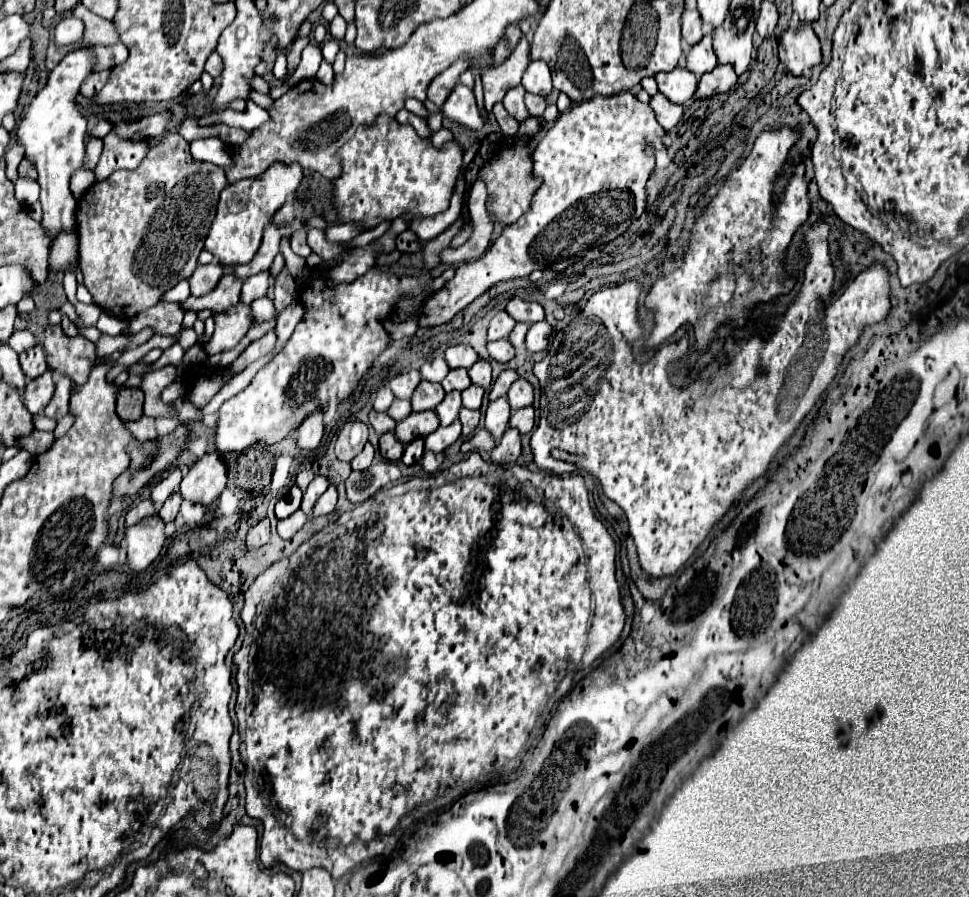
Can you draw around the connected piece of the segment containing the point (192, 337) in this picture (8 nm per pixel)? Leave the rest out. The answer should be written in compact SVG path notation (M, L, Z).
M183 328L181 334L179 334L179 338L177 338L177 342L183 346L183 350L189 350L191 346L197 344L197 334L195 334L195 330L193 330L193 328Z

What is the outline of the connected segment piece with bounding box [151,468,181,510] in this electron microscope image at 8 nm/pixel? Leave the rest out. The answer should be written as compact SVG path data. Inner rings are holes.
M175 468L167 478L163 478L153 490L151 490L151 502L155 504L155 508L159 510L163 506L163 502L179 488L181 482L181 472Z

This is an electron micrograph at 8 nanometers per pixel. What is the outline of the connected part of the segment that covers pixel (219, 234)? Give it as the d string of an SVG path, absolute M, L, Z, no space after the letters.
M271 164L263 174L247 180L239 180L231 186L227 186L221 192L217 216L211 224L209 236L205 238L205 250L215 256L221 264L237 266L247 264L257 254L261 246L261 236L265 226L273 220L271 216L285 204L287 196L293 194L303 178L303 170L299 164Z

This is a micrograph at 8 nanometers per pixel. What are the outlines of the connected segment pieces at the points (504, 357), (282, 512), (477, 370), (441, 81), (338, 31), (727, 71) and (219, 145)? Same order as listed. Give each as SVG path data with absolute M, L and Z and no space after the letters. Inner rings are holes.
M507 338L499 340L499 342L489 342L487 350L489 350L489 356L497 362L509 362L515 356L515 348L511 346L511 342Z
M291 486L291 490L275 504L275 516L281 520L281 518L287 518L291 516L301 504L301 490L299 486Z
M477 360L469 368L469 378L471 378L473 384L477 384L477 386L487 390L491 386L491 364L487 360Z
M459 58L459 62L455 62L455 66L449 66L443 74L437 74L437 78L433 78L431 86L427 88L427 98L437 104L443 106L445 98L449 96L449 92L453 90L453 86L457 84L459 74L463 74L469 68L467 58Z
M337 14L332 22L330 22L329 24L329 30L331 35L339 41L344 39L343 37L345 35L346 28L347 22L339 14Z
M717 66L713 72L707 72L701 76L695 98L703 100L703 98L711 98L715 94L727 92L737 84L737 74L733 70L733 66Z
M203 138L203 140L193 140L191 142L191 156L195 160L207 160L217 166L229 166L233 160L227 154L227 146L219 138Z

